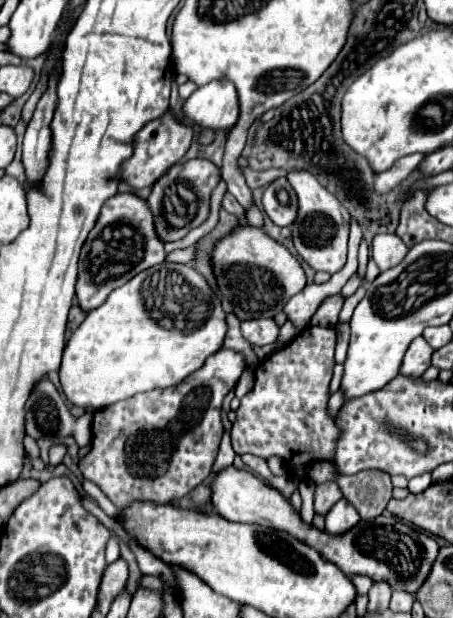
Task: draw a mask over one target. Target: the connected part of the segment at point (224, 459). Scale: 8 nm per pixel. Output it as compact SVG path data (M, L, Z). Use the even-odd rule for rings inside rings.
M224 434L222 442L220 442L220 452L218 452L218 458L216 458L214 466L212 466L212 472L216 474L216 472L220 472L224 466L228 468L228 464L232 464L232 462L234 462L234 458L236 458L236 452L232 450L231 438L228 434Z

